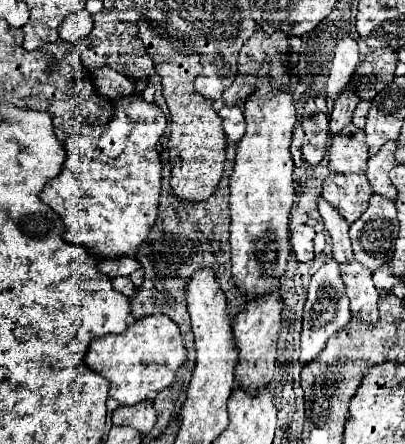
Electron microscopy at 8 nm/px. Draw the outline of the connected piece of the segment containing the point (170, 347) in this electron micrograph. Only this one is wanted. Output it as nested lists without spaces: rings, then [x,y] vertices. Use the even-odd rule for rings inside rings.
[[[148,315],[128,325],[124,333],[98,337],[90,343],[88,351],[90,357],[86,355],[84,361],[90,365],[90,369],[104,375],[112,383],[110,397],[120,405],[136,405],[166,389],[188,355],[178,325],[166,315]]]

